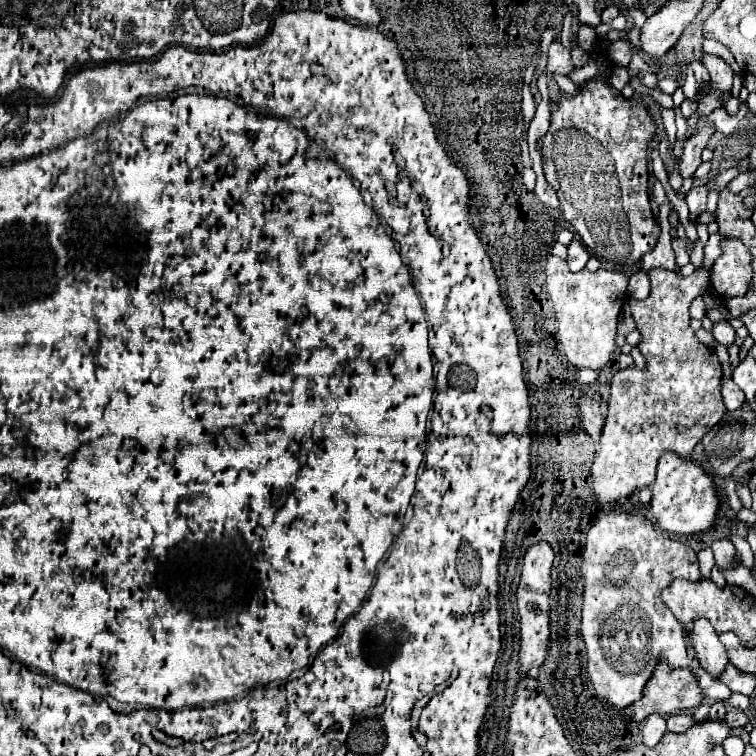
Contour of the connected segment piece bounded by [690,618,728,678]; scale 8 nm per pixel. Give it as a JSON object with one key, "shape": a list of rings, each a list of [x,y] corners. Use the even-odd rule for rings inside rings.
{"shape":[[[696,618],[694,626],[690,630],[690,640],[692,640],[700,666],[716,678],[716,674],[720,674],[720,670],[724,670],[728,658],[726,658],[726,650],[720,644],[718,634],[714,632],[712,624],[706,622],[704,618]]]}

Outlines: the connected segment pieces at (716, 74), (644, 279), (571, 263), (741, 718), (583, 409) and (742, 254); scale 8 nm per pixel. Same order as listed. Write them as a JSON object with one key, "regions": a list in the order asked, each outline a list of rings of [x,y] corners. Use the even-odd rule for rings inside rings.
{"regions":[[[[702,54],[702,62],[710,72],[710,86],[714,90],[730,90],[732,88],[732,68],[714,54]]],[[[640,270],[636,274],[632,274],[630,282],[628,282],[628,296],[634,298],[634,300],[642,300],[650,294],[650,282],[648,282],[648,276]]],[[[574,238],[570,242],[570,246],[568,246],[568,256],[566,256],[568,268],[572,272],[578,272],[578,270],[582,270],[586,266],[588,258],[590,258],[590,252],[586,250],[586,246],[580,242],[580,238]]],[[[728,710],[724,720],[726,720],[726,724],[728,724],[728,726],[732,726],[732,728],[734,728],[734,726],[744,726],[744,724],[748,722],[746,715],[742,711],[738,710]]],[[[588,396],[580,398],[578,414],[580,414],[580,420],[582,420],[586,432],[592,434],[592,436],[596,436],[600,432],[600,428],[604,426],[604,416],[602,416],[602,410],[600,410],[598,402],[594,402]]],[[[728,240],[722,244],[724,252],[710,270],[712,288],[720,298],[744,294],[752,278],[752,256],[740,240]]]]}

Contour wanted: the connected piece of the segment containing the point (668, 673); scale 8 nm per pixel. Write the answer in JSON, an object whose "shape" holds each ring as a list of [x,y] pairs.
{"shape":[[[660,662],[652,682],[648,682],[648,690],[644,690],[644,698],[634,704],[634,718],[640,722],[654,712],[660,716],[680,714],[698,706],[700,700],[702,694],[690,670],[668,670],[668,666]]]}

